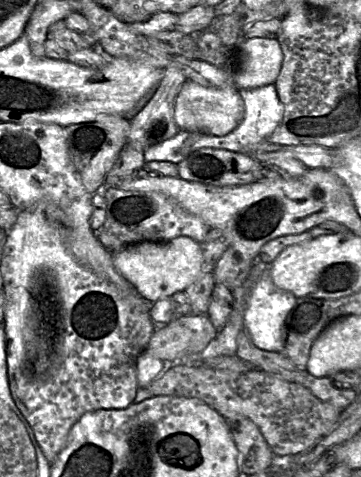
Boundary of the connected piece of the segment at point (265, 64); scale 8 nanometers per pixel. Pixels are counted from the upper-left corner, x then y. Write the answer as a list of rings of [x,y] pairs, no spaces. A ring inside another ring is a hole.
[[[248,38],[238,48],[238,66],[233,75],[236,87],[255,89],[274,84],[283,54],[279,42],[269,38]]]

